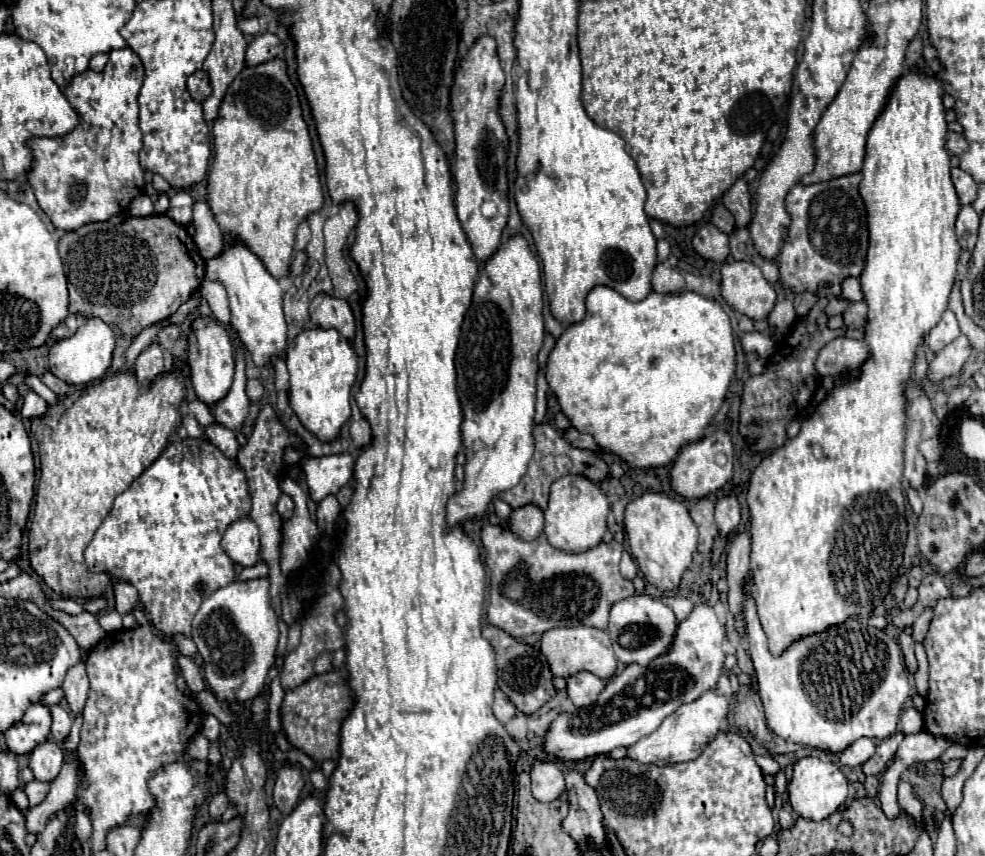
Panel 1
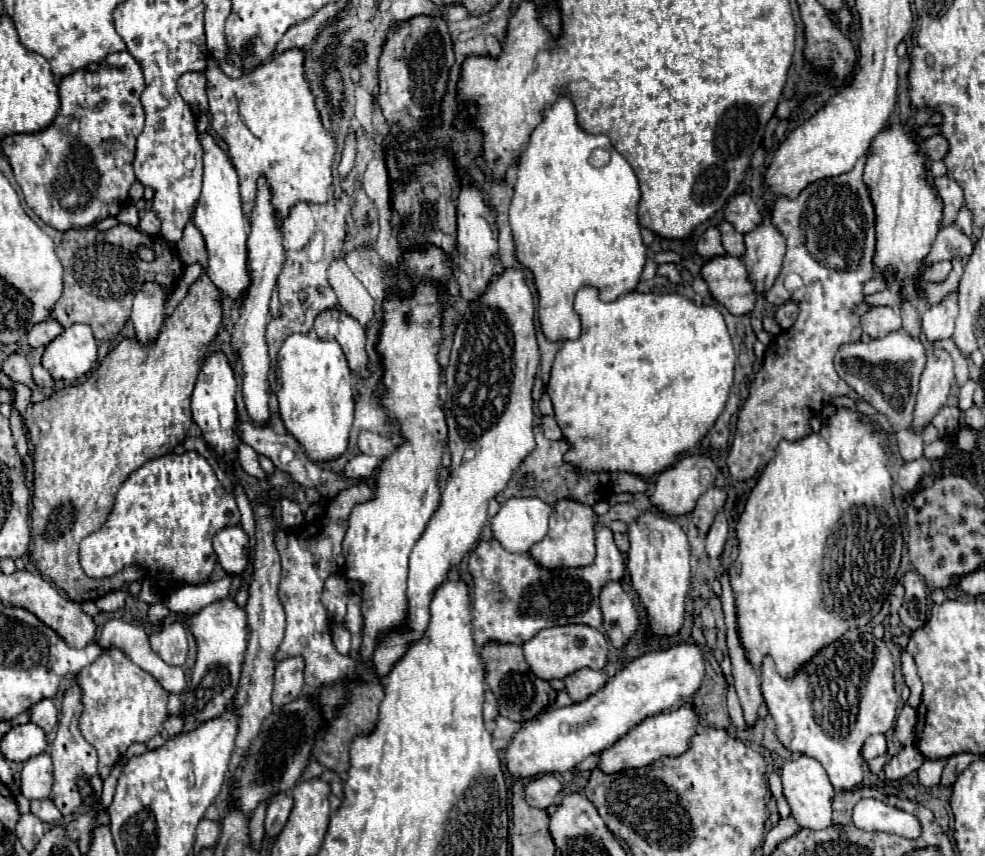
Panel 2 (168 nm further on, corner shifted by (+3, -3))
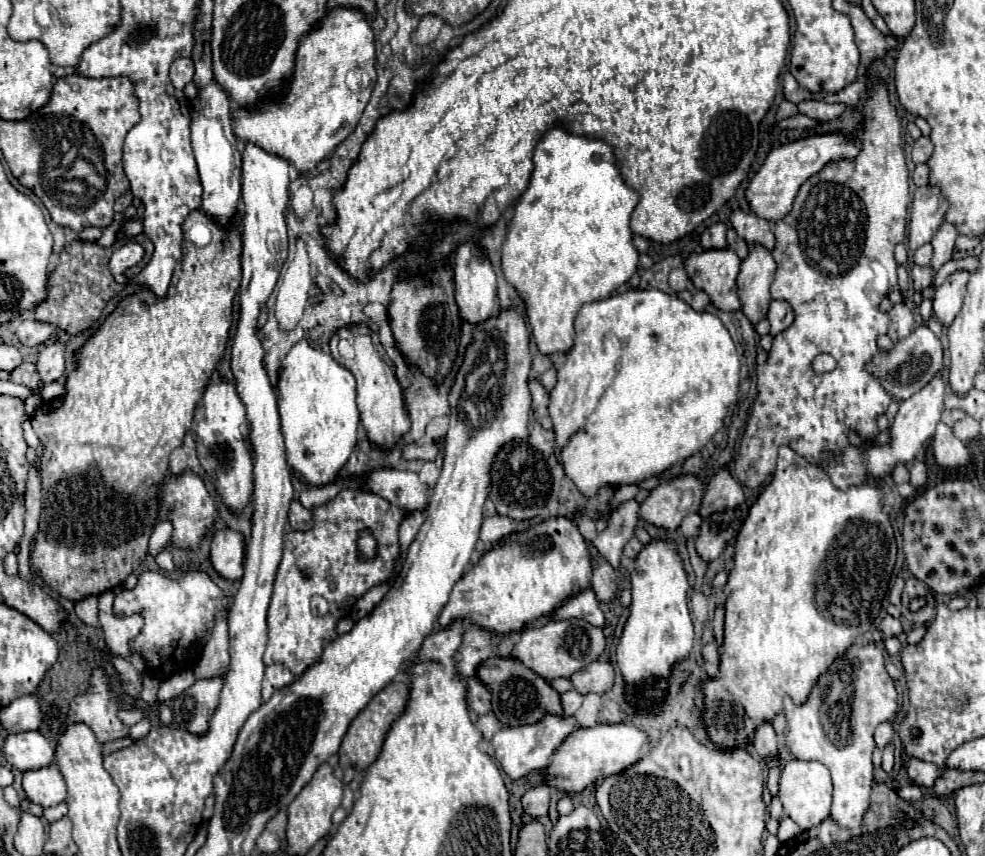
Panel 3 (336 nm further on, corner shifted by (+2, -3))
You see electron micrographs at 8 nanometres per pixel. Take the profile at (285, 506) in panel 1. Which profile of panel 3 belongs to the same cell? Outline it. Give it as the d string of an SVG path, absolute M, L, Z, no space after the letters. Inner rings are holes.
M291 501L289 507L289 523L295 531L303 531L303 529L311 529L311 513L299 503L299 501Z

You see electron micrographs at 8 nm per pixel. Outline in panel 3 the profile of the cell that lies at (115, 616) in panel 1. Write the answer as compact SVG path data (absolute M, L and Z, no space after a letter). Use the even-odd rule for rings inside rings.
M223 677L199 679L193 687L173 699L175 723L185 723L185 729L193 735L203 735L209 729L209 719L217 709Z

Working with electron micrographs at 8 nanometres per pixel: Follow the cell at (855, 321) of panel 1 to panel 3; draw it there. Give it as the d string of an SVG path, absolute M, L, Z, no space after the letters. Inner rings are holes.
M905 303L895 305L895 307L889 311L889 317L891 317L891 325L889 325L887 335L889 335L893 341L899 341L899 339L907 337L907 335L913 331L915 319L913 319L911 309L909 309Z

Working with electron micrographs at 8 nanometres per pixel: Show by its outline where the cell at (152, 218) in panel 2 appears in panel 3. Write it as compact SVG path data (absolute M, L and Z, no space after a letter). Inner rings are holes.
M127 219L127 221L121 225L121 231L123 231L127 237L135 237L135 235L139 235L139 233L143 231L143 225L141 225L141 221L137 221L137 219Z

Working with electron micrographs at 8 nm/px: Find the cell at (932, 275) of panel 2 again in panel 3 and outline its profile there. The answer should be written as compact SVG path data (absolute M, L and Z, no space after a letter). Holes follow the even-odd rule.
M915 265L913 271L911 271L911 279L913 279L913 287L915 287L915 291L925 291L925 289L929 287L929 283L931 283L933 277L935 277L935 275L931 273L929 267Z

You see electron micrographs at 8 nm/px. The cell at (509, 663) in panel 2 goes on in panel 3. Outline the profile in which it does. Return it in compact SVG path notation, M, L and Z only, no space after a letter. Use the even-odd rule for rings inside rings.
M495 655L489 657L479 665L477 677L483 681L483 685L487 685L487 689L491 689L493 715L507 727L533 725L541 721L547 713L563 715L559 693L541 675L537 675L535 671L531 671L529 667L525 667L521 661L513 657L507 657L507 659L495 657Z

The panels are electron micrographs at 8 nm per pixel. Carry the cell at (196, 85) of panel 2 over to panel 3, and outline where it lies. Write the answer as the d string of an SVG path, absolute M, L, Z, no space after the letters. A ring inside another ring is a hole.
M177 57L169 69L169 79L175 85L175 89L183 89L187 83L193 81L195 65L189 57Z

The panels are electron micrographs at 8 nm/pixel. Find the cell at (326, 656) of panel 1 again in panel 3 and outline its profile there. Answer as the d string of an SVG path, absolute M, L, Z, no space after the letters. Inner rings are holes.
M355 489L339 491L331 501L313 507L311 513L315 525L309 531L291 531L283 535L283 559L267 611L269 641L263 661L283 663L295 673L295 677L321 657L327 643L337 639L335 625L345 615L339 603L359 599L371 587L391 579L395 561L401 557L397 533L405 517L403 509L391 505L387 499ZM365 529L377 539L377 555L373 559L361 559L357 549L359 535ZM313 595L321 595L329 603L325 615L309 613L309 601Z

